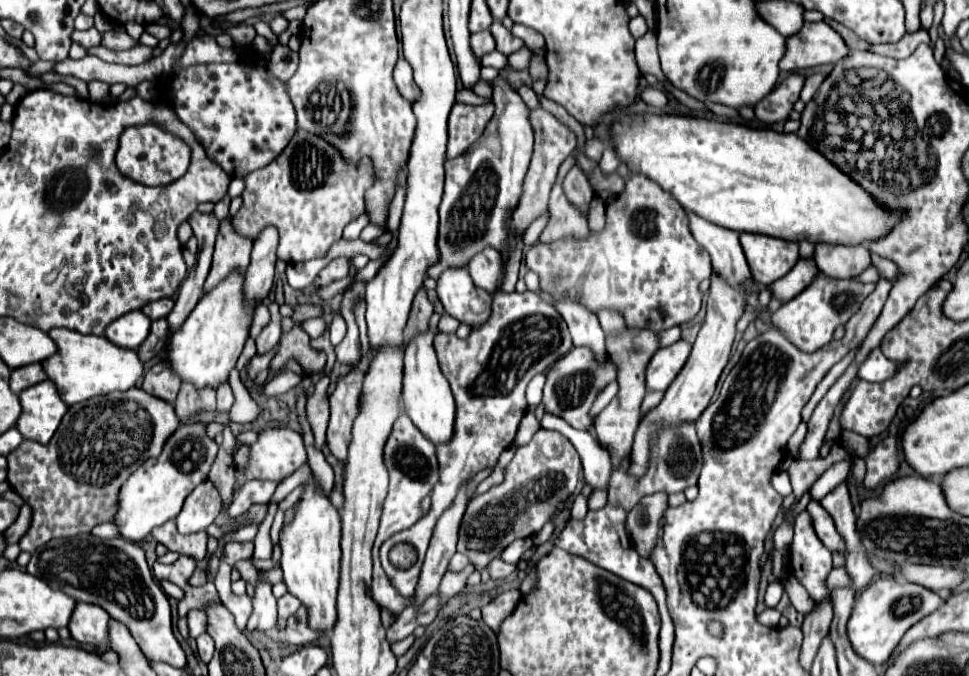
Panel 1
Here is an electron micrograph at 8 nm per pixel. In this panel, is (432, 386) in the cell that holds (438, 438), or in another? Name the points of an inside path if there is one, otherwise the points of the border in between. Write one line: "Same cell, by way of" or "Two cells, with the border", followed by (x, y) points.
Same cell, by way of (431, 425)

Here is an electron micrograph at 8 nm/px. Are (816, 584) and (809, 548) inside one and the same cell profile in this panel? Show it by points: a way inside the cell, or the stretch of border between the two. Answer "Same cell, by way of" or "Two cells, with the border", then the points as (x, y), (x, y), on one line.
Same cell, by way of (813, 581)

